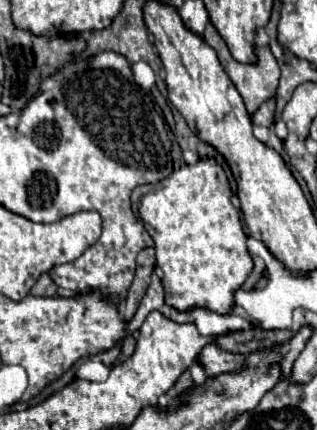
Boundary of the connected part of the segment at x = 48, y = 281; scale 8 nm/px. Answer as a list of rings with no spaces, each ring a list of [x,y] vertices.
[[[42,274],[30,294],[32,296],[56,296],[56,290],[58,290],[58,286],[52,282],[52,278],[48,274]]]

